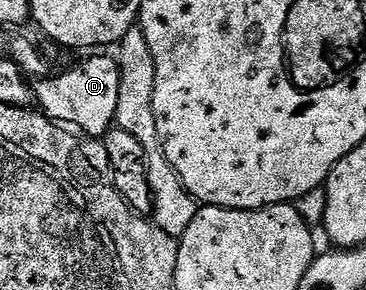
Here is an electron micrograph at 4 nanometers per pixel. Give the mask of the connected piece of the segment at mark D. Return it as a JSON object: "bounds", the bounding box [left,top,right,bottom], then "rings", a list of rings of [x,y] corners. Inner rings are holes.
{"bounds":[33,55,120,138],"rings":[[[113,55],[92,56],[58,76],[52,74],[39,79],[33,85],[35,103],[53,122],[78,126],[83,135],[102,138],[115,123],[120,83],[120,65]]]}

